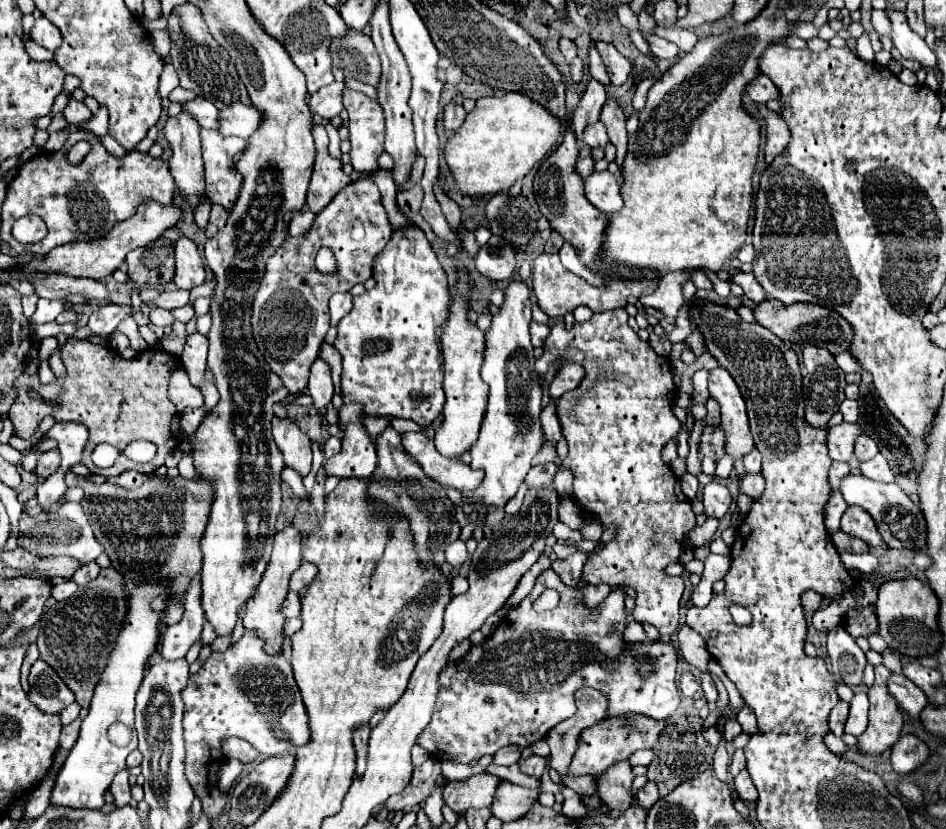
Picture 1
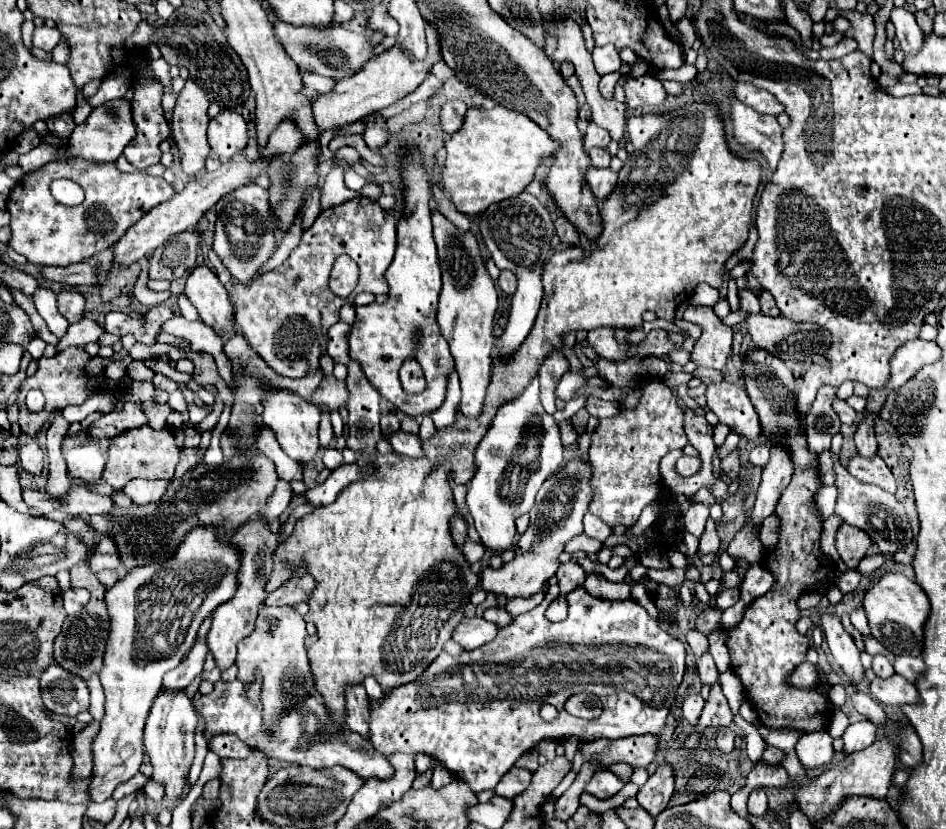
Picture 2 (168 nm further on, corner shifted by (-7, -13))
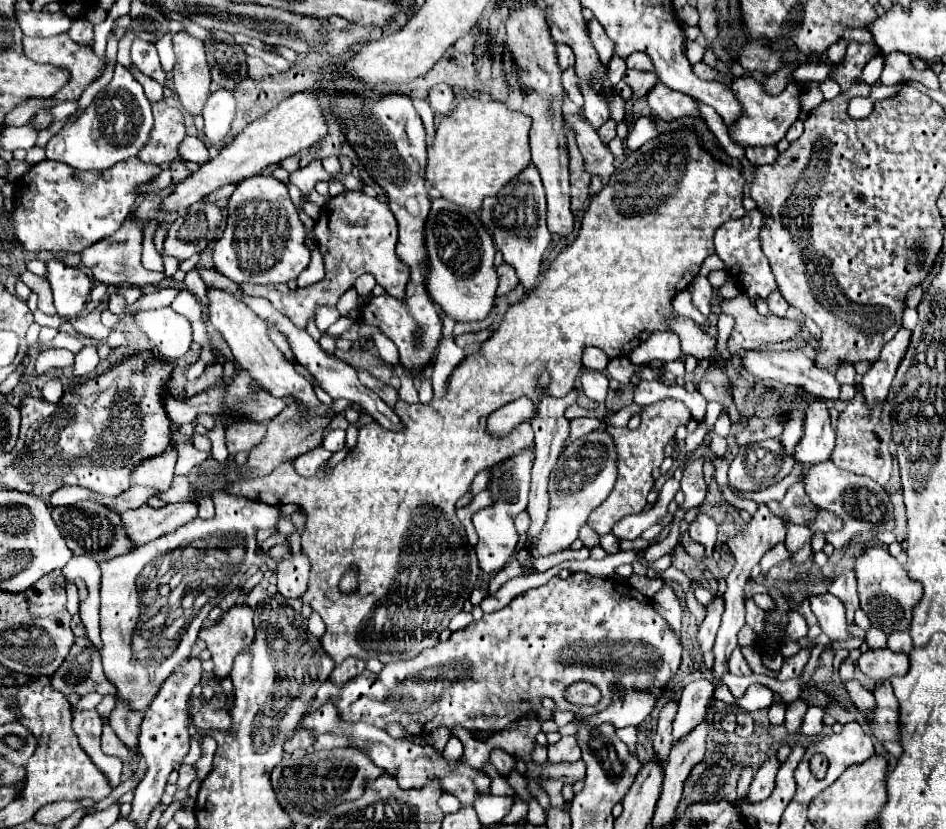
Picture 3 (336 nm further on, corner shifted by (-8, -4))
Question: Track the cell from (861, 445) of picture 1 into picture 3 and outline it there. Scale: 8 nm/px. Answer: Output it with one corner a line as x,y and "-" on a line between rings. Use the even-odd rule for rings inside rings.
900,329
892,341
884,345
884,351
880,353
880,359
870,367
870,371
862,377
862,387
868,403
882,403
888,395
890,383
896,375
896,367
900,365
900,359
904,357
910,343
910,331

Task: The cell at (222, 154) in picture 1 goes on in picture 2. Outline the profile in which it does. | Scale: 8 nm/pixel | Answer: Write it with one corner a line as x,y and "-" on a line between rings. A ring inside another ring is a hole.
247,184
223,196
223,200
213,206
213,210
217,214
213,250
235,278
239,278
241,282
249,282
257,274
259,266
273,256
275,240
279,234
279,226
271,218
267,190
255,184

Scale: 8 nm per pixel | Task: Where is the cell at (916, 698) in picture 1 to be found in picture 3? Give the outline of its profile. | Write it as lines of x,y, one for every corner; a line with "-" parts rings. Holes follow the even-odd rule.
884,647
882,651
868,649
858,659
860,671
870,679
874,679
876,683
890,679
892,675
904,675
908,671
908,665
910,665
908,655
888,651
888,647

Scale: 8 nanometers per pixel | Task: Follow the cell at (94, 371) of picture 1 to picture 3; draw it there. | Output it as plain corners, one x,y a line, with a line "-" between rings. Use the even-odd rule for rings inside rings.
171,439
172,449
146,459
142,465
138,465
132,471
132,485
146,485
146,487
156,487
160,491
168,491
170,483
174,479
174,465
176,465
176,451
174,451
175,441

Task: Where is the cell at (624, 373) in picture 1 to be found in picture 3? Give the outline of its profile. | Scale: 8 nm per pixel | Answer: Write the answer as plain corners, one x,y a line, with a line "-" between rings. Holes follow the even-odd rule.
664,399
664,401
658,401
654,405
644,407
640,417
642,417
642,425
636,431
608,429
608,433
616,441
616,451
618,451
618,481
616,481
612,495
596,511
592,511
592,515
588,517
588,525
600,535
610,533
612,525
616,525
622,517
626,517
630,513
644,511
646,495
654,485
652,471
656,467
660,467
660,463
664,461
664,447
674,437
676,427
690,419
690,413
682,401

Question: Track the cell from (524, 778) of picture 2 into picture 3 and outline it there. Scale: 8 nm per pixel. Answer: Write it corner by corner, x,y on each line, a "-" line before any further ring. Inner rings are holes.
492,749
490,751
490,763
498,769
498,773
508,775
514,769
514,757
504,753
504,749

